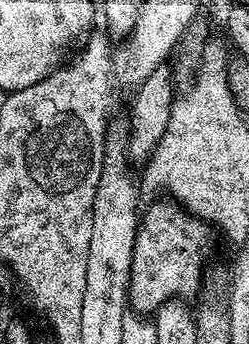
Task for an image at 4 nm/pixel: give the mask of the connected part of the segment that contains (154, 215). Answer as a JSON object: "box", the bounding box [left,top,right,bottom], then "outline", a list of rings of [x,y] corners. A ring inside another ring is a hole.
{"box":[127,202,213,316],"outline":[[[153,202],[149,207],[144,207],[137,223],[137,235],[133,240],[133,259],[129,264],[129,288],[127,302],[133,306],[138,315],[149,316],[157,311],[164,302],[174,300],[189,300],[202,289],[201,273],[205,270],[205,261],[213,250],[213,234],[204,222],[204,217],[190,212],[180,204],[168,206],[165,202]]]}

